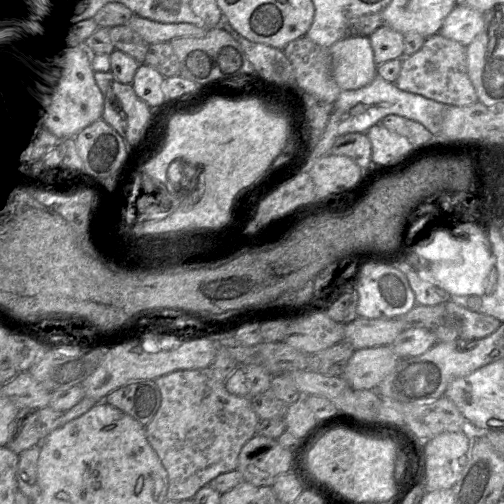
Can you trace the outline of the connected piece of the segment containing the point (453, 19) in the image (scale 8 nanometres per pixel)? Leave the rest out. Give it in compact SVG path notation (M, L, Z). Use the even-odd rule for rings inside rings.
M456 5L445 18L439 33L468 46L484 28L484 14L464 5Z

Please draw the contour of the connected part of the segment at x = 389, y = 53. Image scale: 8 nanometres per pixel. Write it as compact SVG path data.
M380 26L369 39L377 65L404 57L404 35L391 27Z

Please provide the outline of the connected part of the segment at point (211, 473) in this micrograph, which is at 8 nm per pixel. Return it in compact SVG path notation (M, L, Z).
M206 367L197 370L174 371L155 379L154 381L156 382L161 393L161 405L153 419L150 421L150 423L145 426L147 440L158 454L164 468L167 471L169 482L167 500L181 501L192 499L201 488L208 485L213 479L223 473L237 469L240 451L242 447L256 435L257 426L260 422L260 419L258 418L251 405L250 398L244 396L237 396L230 393L226 388L225 381L217 378L211 367Z

